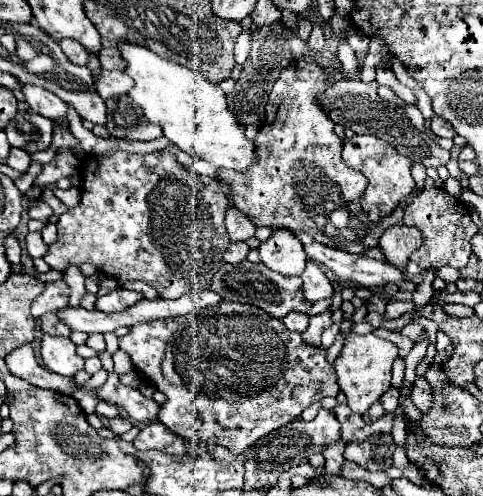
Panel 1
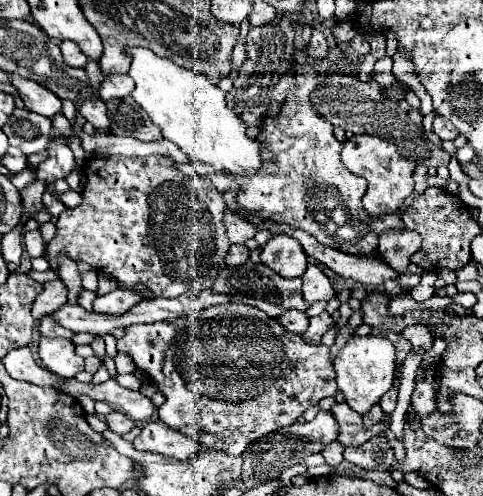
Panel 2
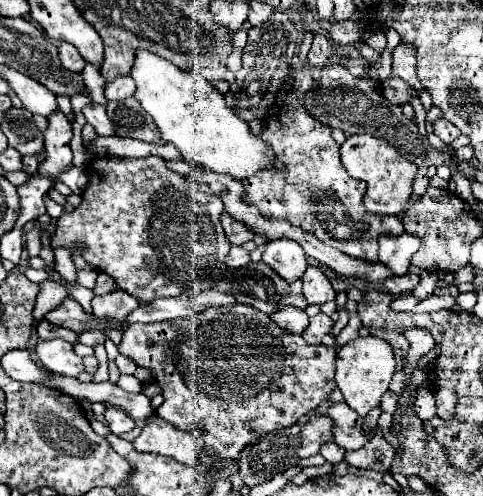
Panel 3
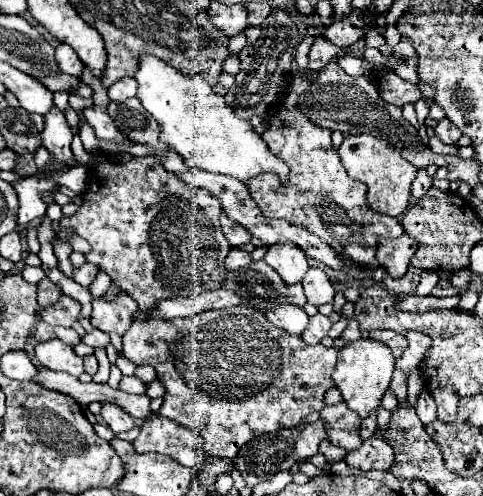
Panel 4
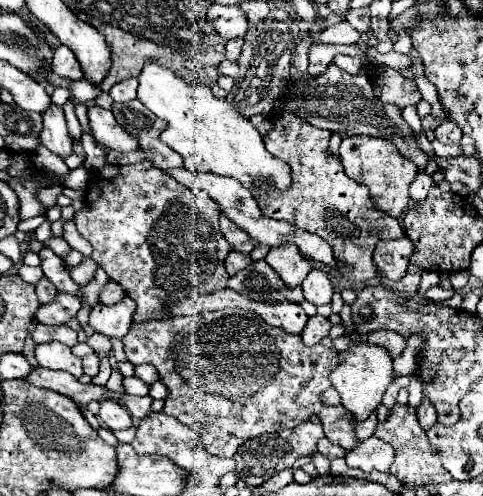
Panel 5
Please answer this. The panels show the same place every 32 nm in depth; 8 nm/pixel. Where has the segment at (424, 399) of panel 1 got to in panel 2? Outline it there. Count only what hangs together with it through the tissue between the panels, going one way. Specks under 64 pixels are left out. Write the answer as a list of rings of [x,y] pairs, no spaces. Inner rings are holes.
[[[426,380],[416,382],[414,394],[412,394],[412,408],[418,412],[420,418],[436,410],[436,394],[434,394],[434,388]]]

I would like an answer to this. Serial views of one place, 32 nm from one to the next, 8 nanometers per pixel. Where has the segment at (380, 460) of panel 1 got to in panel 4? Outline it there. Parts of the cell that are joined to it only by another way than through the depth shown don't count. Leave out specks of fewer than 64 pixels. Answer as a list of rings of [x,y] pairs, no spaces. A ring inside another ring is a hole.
[[[374,434],[358,450],[348,452],[344,460],[346,460],[348,466],[360,468],[364,472],[366,470],[388,472],[388,468],[394,462],[394,450],[392,450],[392,446],[380,434]]]

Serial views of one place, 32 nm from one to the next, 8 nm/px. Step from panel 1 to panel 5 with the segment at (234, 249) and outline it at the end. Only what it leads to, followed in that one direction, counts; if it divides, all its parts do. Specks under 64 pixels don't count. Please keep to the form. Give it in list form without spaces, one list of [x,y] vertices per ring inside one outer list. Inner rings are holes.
[[[232,250],[232,252],[226,256],[226,272],[228,272],[228,274],[236,274],[238,270],[242,270],[242,268],[246,268],[246,266],[250,266],[250,264],[252,264],[250,254]]]

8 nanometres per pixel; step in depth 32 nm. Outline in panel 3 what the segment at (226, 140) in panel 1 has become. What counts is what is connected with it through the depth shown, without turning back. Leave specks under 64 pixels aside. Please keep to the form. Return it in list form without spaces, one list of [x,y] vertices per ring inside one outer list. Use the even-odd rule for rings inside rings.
[[[136,50],[130,76],[136,82],[134,98],[152,116],[154,124],[160,128],[162,140],[172,142],[190,164],[230,174],[234,178],[254,176],[268,166],[282,166],[268,150],[268,144],[250,134],[248,124],[226,106],[224,94],[200,74],[184,72],[154,52]]]

